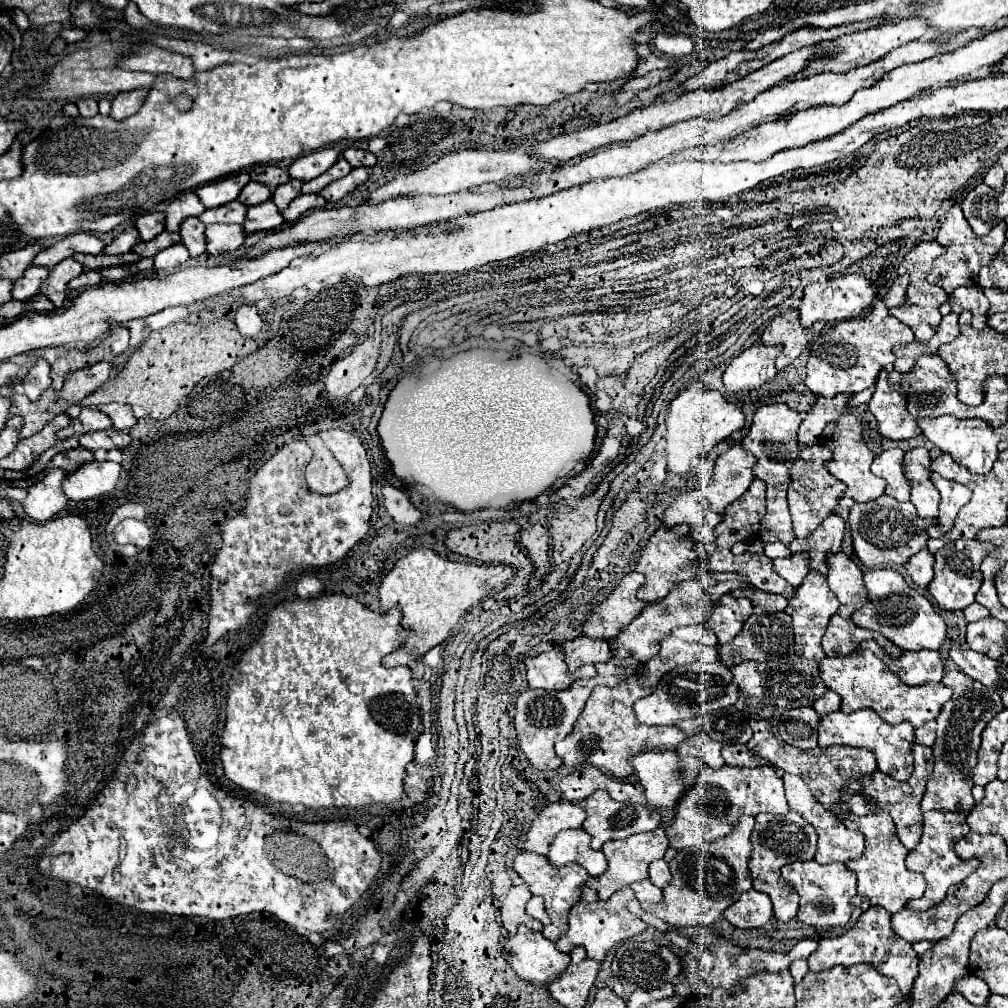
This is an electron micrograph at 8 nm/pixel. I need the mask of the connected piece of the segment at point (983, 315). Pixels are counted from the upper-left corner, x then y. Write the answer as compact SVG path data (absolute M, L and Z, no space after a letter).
M971 285L971 287L957 287L949 299L953 313L963 313L963 311L971 311L973 313L973 325L977 329L983 329L987 325L987 311L989 311L989 303L987 297L983 295L983 289L979 285Z

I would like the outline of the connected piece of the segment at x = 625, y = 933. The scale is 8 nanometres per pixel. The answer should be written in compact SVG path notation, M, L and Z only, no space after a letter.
M623 887L619 889L615 895L611 895L609 901L595 901L595 903L585 903L585 901L579 901L571 911L569 911L569 931L565 935L559 937L559 941L555 943L559 951L563 953L569 953L573 947L581 945L587 949L587 957L589 959L595 959L595 961L603 961L605 955L609 953L609 949L623 941L623 939L629 939L633 935L641 935L645 929L647 929L647 923L633 915L629 909L627 909L627 903L635 899L635 893L631 887Z

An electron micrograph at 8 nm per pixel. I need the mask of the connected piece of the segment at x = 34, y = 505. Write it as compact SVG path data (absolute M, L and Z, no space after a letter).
M53 469L51 473L45 475L43 481L27 489L29 495L23 501L23 507L33 521L39 523L49 521L61 509L65 509L69 499L63 493L63 481L65 481L65 473L61 469Z

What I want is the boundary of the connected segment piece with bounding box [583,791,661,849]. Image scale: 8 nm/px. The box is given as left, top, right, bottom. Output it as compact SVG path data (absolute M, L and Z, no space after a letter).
M595 791L591 797L587 797L585 809L587 809L587 819L583 823L583 829L593 837L591 839L593 849L601 849L607 841L613 841L613 839L627 839L635 833L653 831L659 827L659 821L661 821L661 817L657 813L651 813L647 807L613 801L605 791Z

